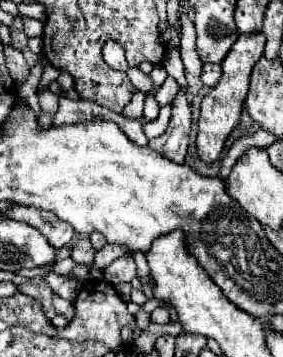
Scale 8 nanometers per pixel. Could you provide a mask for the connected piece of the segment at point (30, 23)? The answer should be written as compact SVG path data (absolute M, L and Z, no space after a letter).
M25 17L24 18L24 32L29 38L35 36L42 36L44 24L38 20Z

